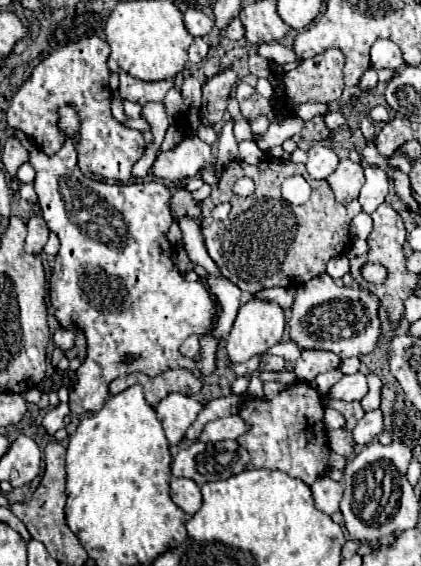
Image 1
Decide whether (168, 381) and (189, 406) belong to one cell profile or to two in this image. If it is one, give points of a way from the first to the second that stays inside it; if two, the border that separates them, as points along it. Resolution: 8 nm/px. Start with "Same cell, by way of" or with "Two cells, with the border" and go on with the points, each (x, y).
Two cells, with the border (154, 407), (156, 407), (164, 398), (166, 398), (168, 394), (180, 393), (185, 394), (186, 396), (200, 396)

